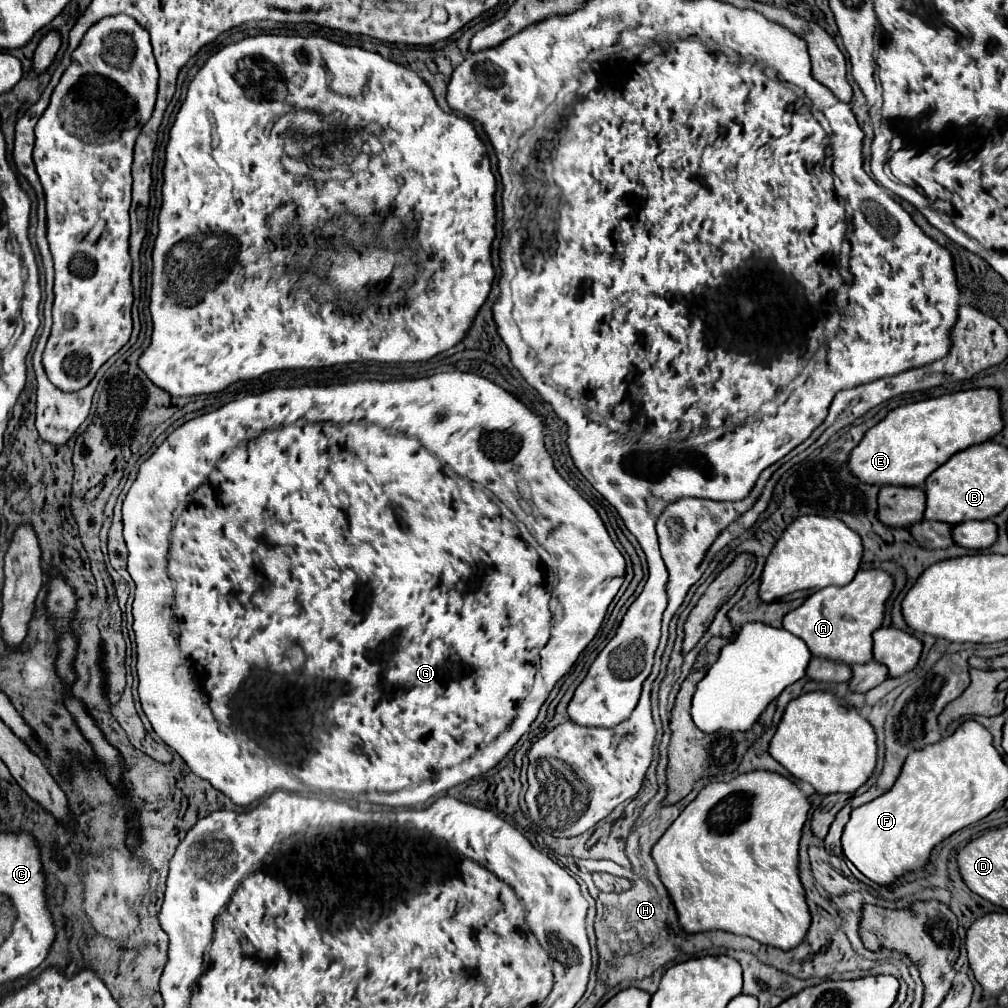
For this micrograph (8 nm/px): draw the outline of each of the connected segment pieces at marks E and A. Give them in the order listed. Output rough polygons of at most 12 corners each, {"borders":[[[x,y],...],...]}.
{"borders":[[[990,387],[896,407],[854,447],[864,483],[922,487],[990,441]],[[860,569],[784,617],[812,655],[872,661],[894,581]]]}

